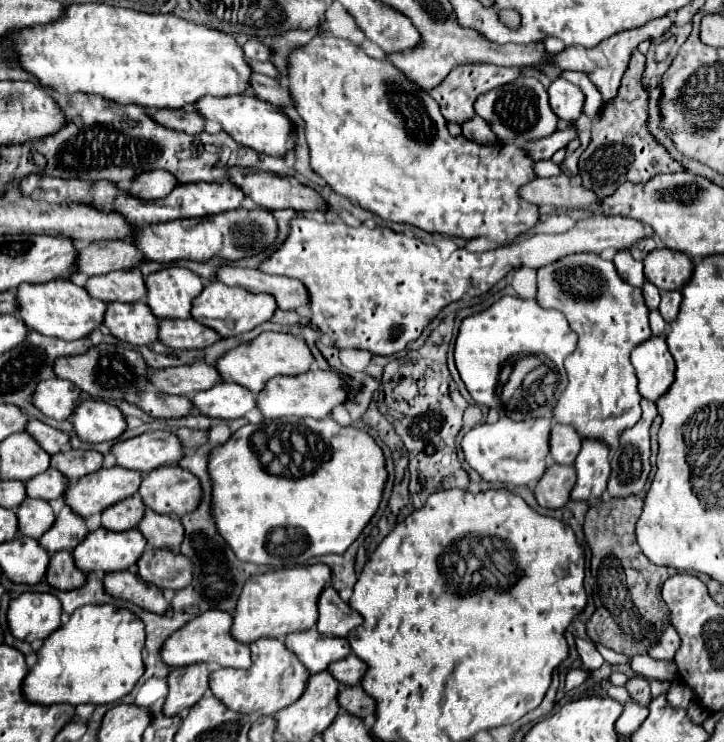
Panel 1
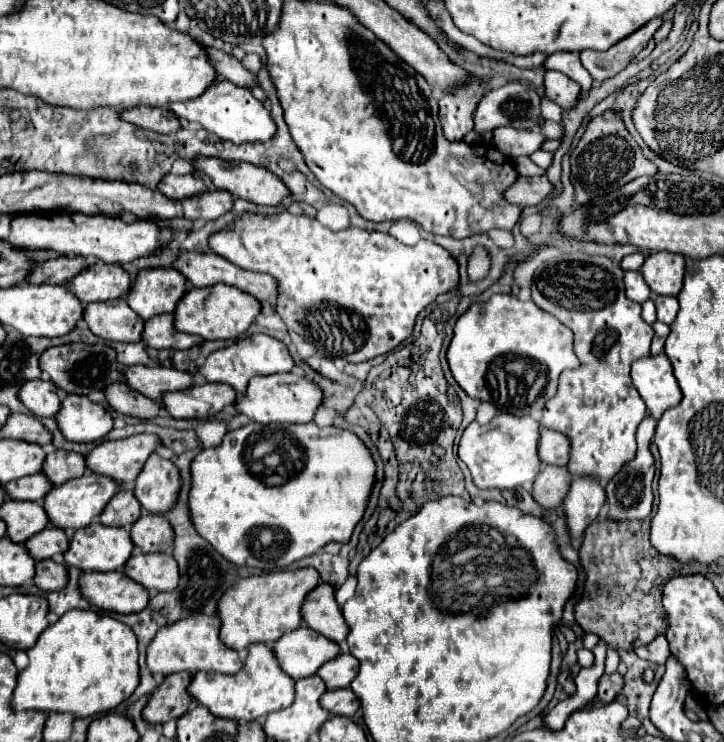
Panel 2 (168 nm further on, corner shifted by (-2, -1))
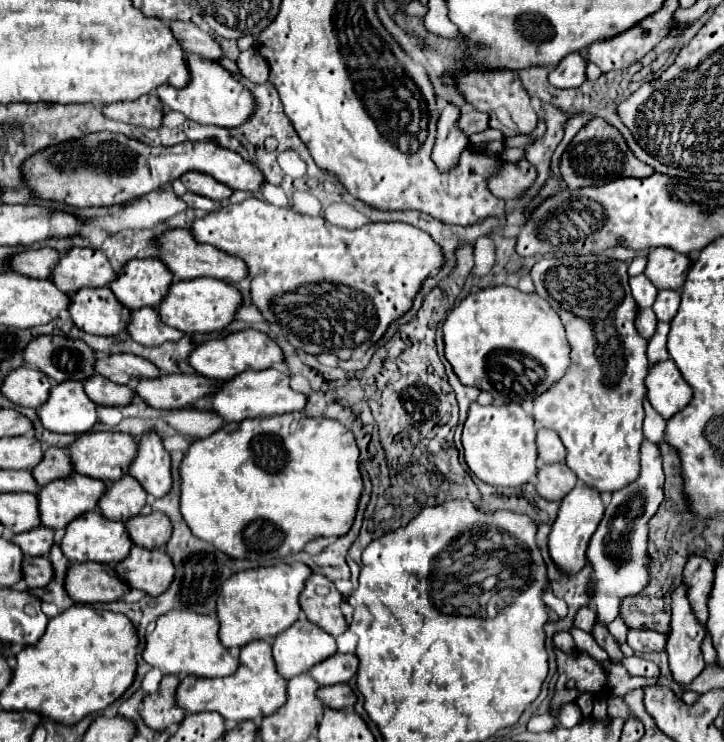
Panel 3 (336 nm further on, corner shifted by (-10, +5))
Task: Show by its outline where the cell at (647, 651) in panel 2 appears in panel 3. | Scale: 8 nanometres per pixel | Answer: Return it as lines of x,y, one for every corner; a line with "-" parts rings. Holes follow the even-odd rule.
629,628
627,632
627,644
637,652
637,654
647,654
647,652
661,652
665,650
667,636
655,630
647,628

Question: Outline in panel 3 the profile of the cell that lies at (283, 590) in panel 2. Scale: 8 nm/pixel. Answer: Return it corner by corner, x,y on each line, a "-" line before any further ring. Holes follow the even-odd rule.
281,562
271,566
260,566
233,574
223,582
217,598
219,618
219,640
225,648
241,648
253,640
271,640
279,632
287,630
299,618
299,592
311,568
303,562

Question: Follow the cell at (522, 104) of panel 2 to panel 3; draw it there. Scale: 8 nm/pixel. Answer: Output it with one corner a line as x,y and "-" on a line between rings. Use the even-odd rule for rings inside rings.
471,110
471,112
465,112
459,116
459,130
465,134
465,136
471,136
475,132
483,132
489,128
487,124
487,114
483,112
477,112
477,110

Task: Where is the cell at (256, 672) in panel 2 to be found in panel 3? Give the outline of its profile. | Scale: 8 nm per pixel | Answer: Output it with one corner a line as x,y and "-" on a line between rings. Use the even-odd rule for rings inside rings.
265,640
249,642
239,652
239,666
233,674
223,678
201,678
201,676
185,676
175,692
175,702
185,712
217,712
227,722
241,720
259,720
271,712
275,712
285,700
287,680
281,678
275,670
271,644

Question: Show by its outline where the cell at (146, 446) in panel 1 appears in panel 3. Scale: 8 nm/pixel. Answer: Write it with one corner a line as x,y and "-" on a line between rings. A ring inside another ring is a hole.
85,432
77,436
77,440
69,446
69,458
73,470
83,476
103,480
105,484
119,480
121,476
127,474
127,468
135,458
135,452
137,452
137,442
123,432

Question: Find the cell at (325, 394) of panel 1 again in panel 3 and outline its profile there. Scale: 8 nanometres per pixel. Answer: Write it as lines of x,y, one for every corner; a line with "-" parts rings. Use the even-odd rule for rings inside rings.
273,368
261,372
241,372
239,376
223,382
217,392
209,394
209,400
209,410
213,410
223,422
243,422
247,418
267,418
285,412
301,412
307,404
305,394
293,392
289,388
289,374
277,372

